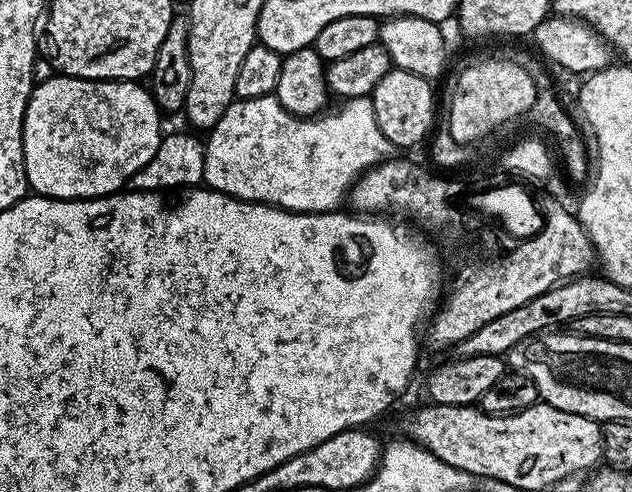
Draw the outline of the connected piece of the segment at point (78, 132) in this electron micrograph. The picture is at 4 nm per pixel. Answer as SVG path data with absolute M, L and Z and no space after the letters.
M53 75L35 84L24 111L22 142L26 184L37 196L76 201L108 197L123 188L160 147L163 114L149 88L138 81L89 81L83 77Z

